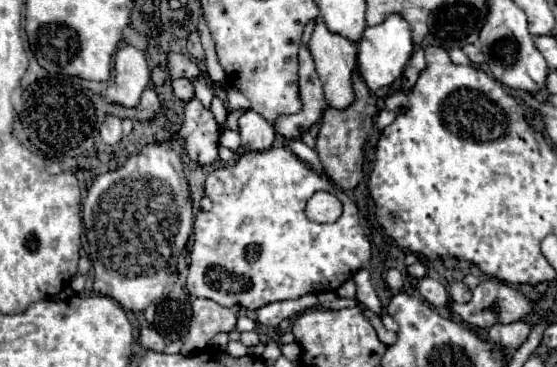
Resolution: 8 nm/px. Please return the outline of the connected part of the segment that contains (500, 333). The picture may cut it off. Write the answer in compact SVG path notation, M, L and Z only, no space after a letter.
M524 319L508 323L508 325L496 323L494 327L490 327L490 339L496 341L500 349L510 349L510 351L518 349L526 341L528 333L530 333L530 323Z

